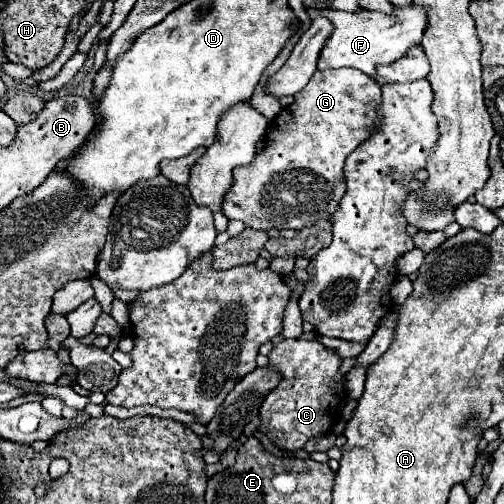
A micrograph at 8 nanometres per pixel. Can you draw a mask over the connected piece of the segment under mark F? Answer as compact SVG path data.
M409 4L409 6L393 6L391 14L383 12L369 12L369 10L359 10L359 12L341 12L341 10L323 10L327 18L335 24L335 30L331 38L327 40L325 48L321 50L319 56L319 70L325 68L359 68L361 72L369 74L371 78L375 76L375 66L377 64L391 64L405 56L405 52L411 46L421 44L421 38L427 28L427 8Z

